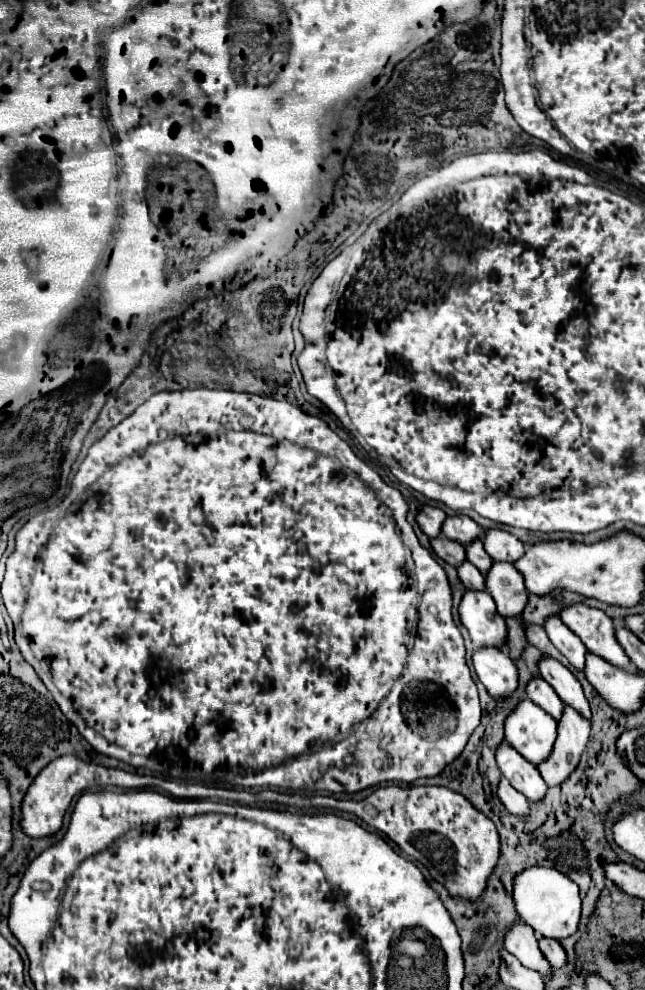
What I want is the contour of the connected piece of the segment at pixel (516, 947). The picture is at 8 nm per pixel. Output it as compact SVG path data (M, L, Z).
M512 924L512 928L508 928L508 932L504 934L504 948L512 952L526 968L532 968L540 974L550 974L550 964L542 956L536 934L528 924Z

